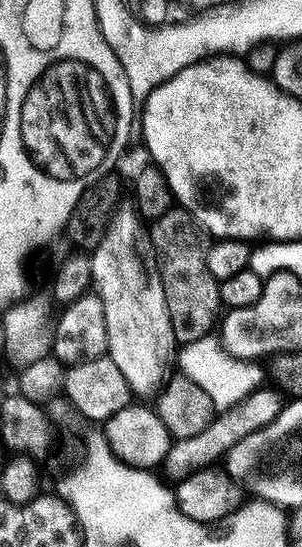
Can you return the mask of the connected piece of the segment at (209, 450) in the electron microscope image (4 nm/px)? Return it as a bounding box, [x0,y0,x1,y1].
[163,387,283,482]

